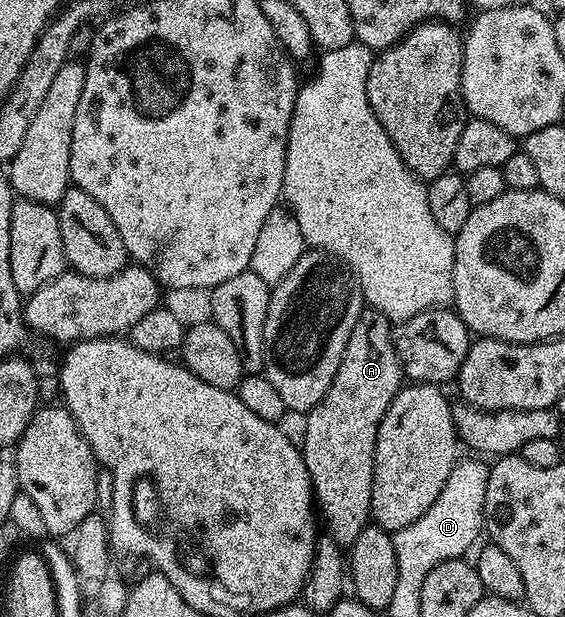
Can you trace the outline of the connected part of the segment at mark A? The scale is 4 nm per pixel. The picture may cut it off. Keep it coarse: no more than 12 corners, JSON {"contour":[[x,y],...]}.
{"contour":[[370,307],[306,421],[302,458],[328,537],[371,520],[378,428],[403,388]]}

